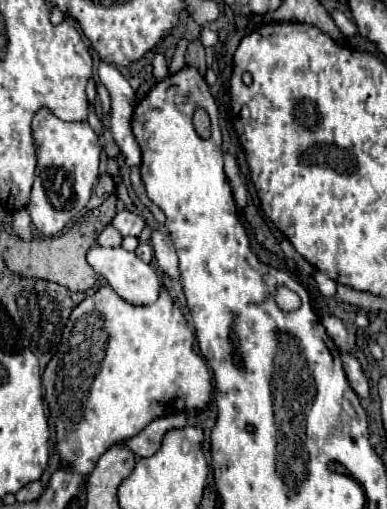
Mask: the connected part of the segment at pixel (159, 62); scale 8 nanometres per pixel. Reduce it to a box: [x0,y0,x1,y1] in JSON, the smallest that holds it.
[153,52,169,80]

